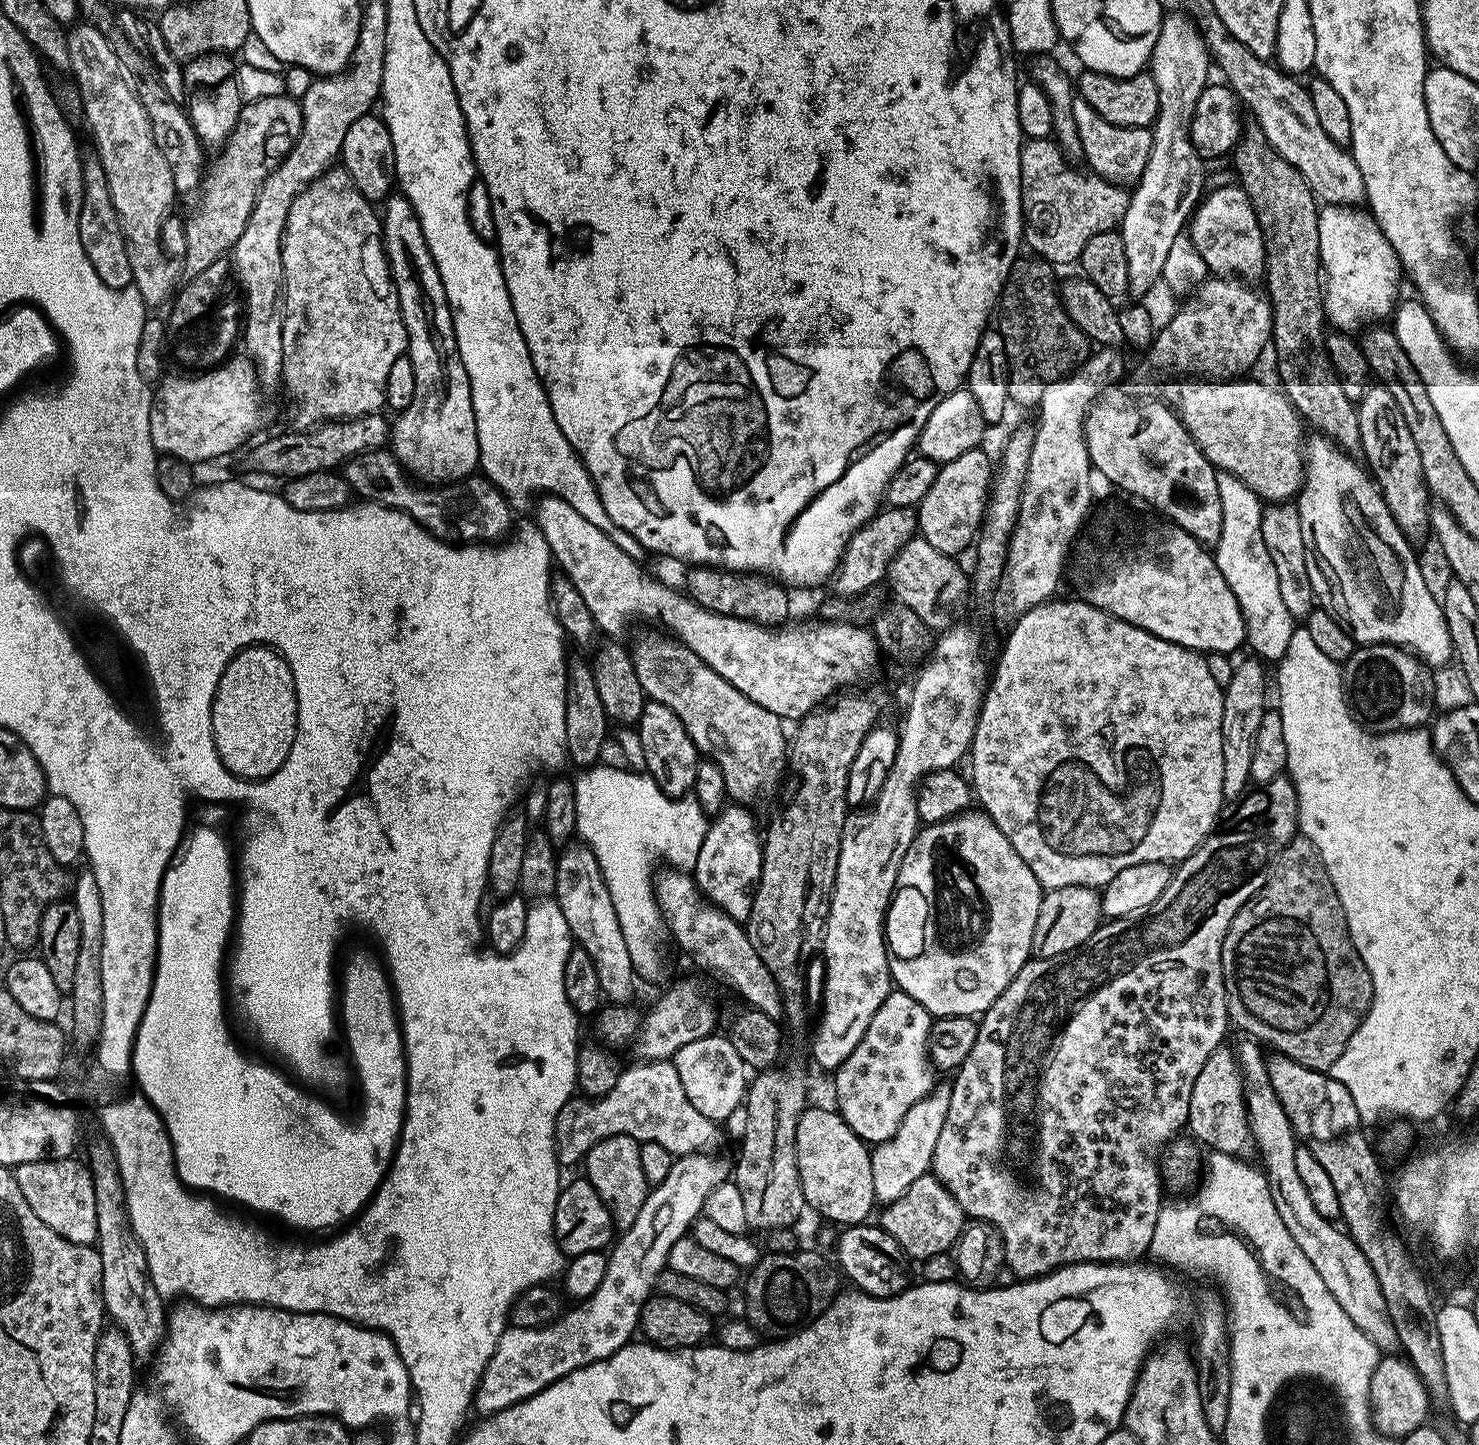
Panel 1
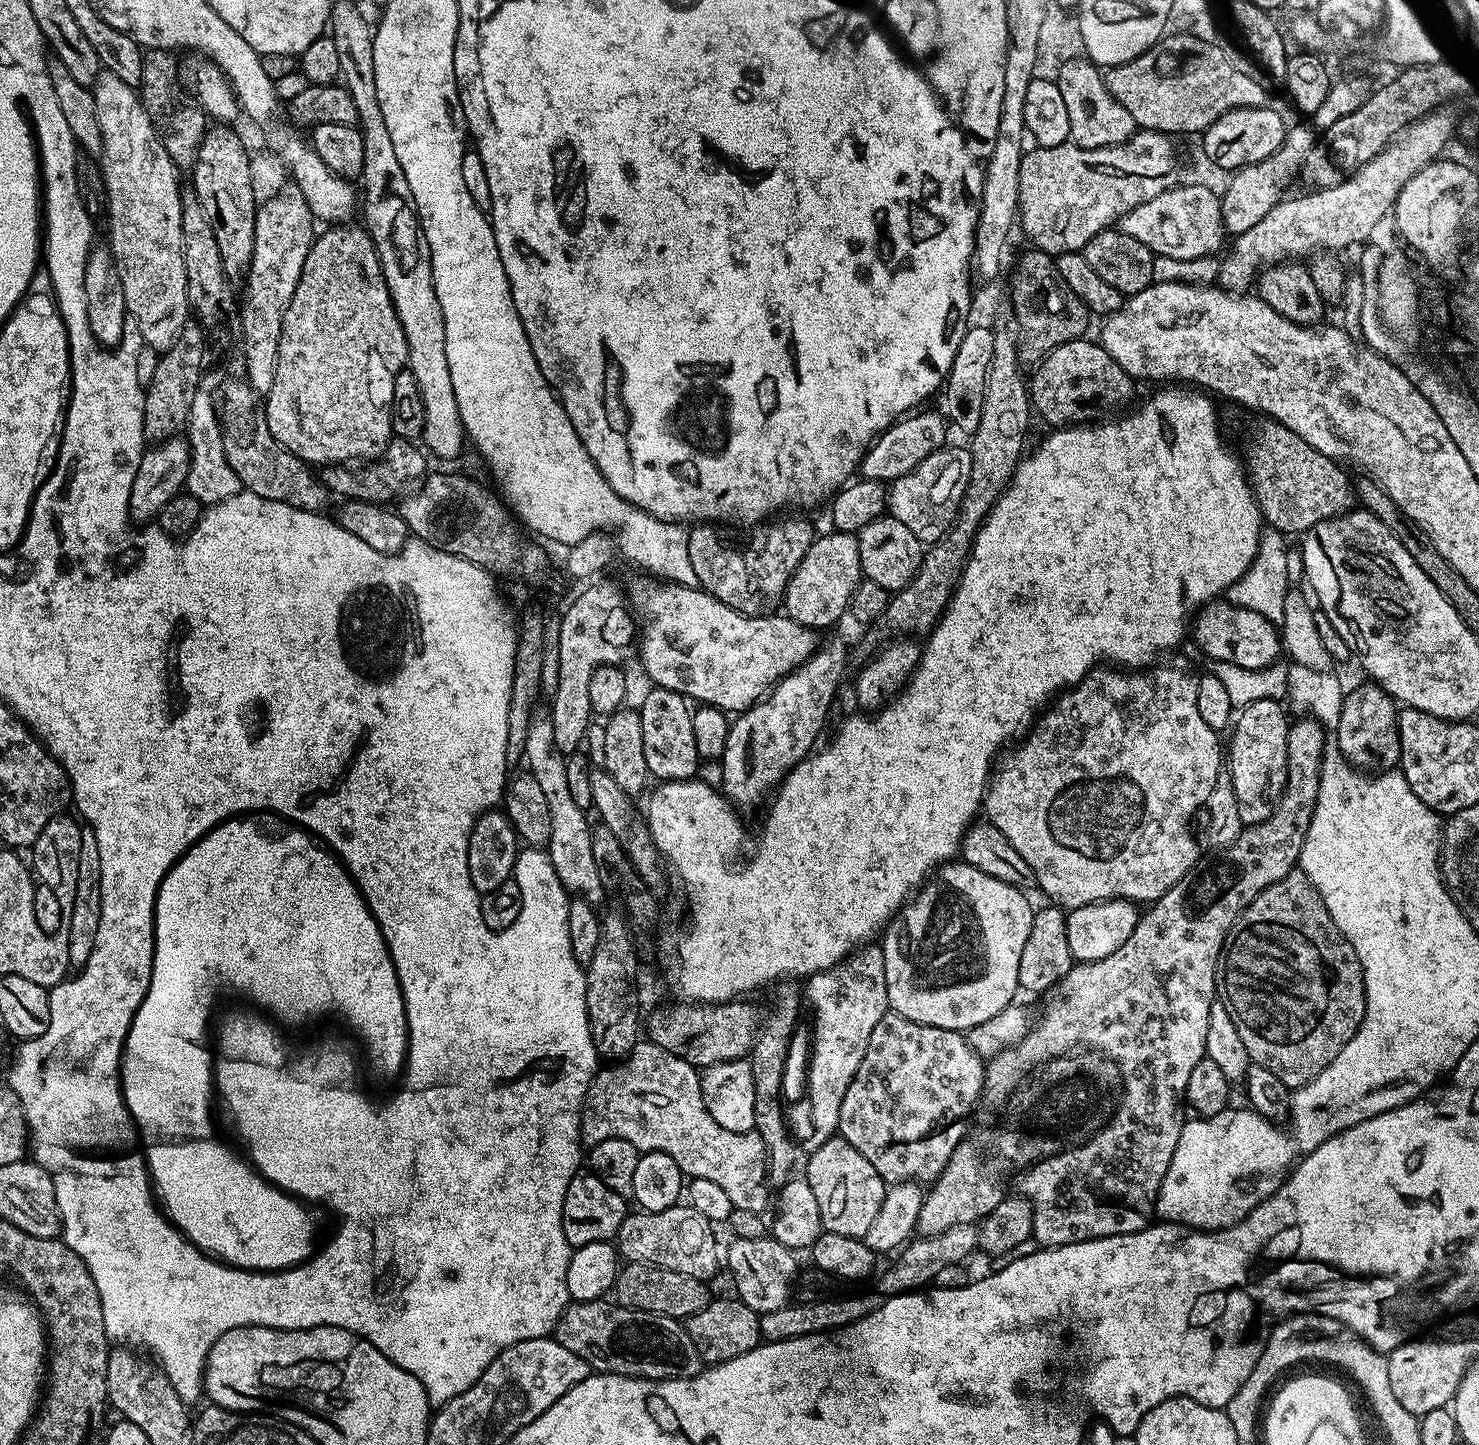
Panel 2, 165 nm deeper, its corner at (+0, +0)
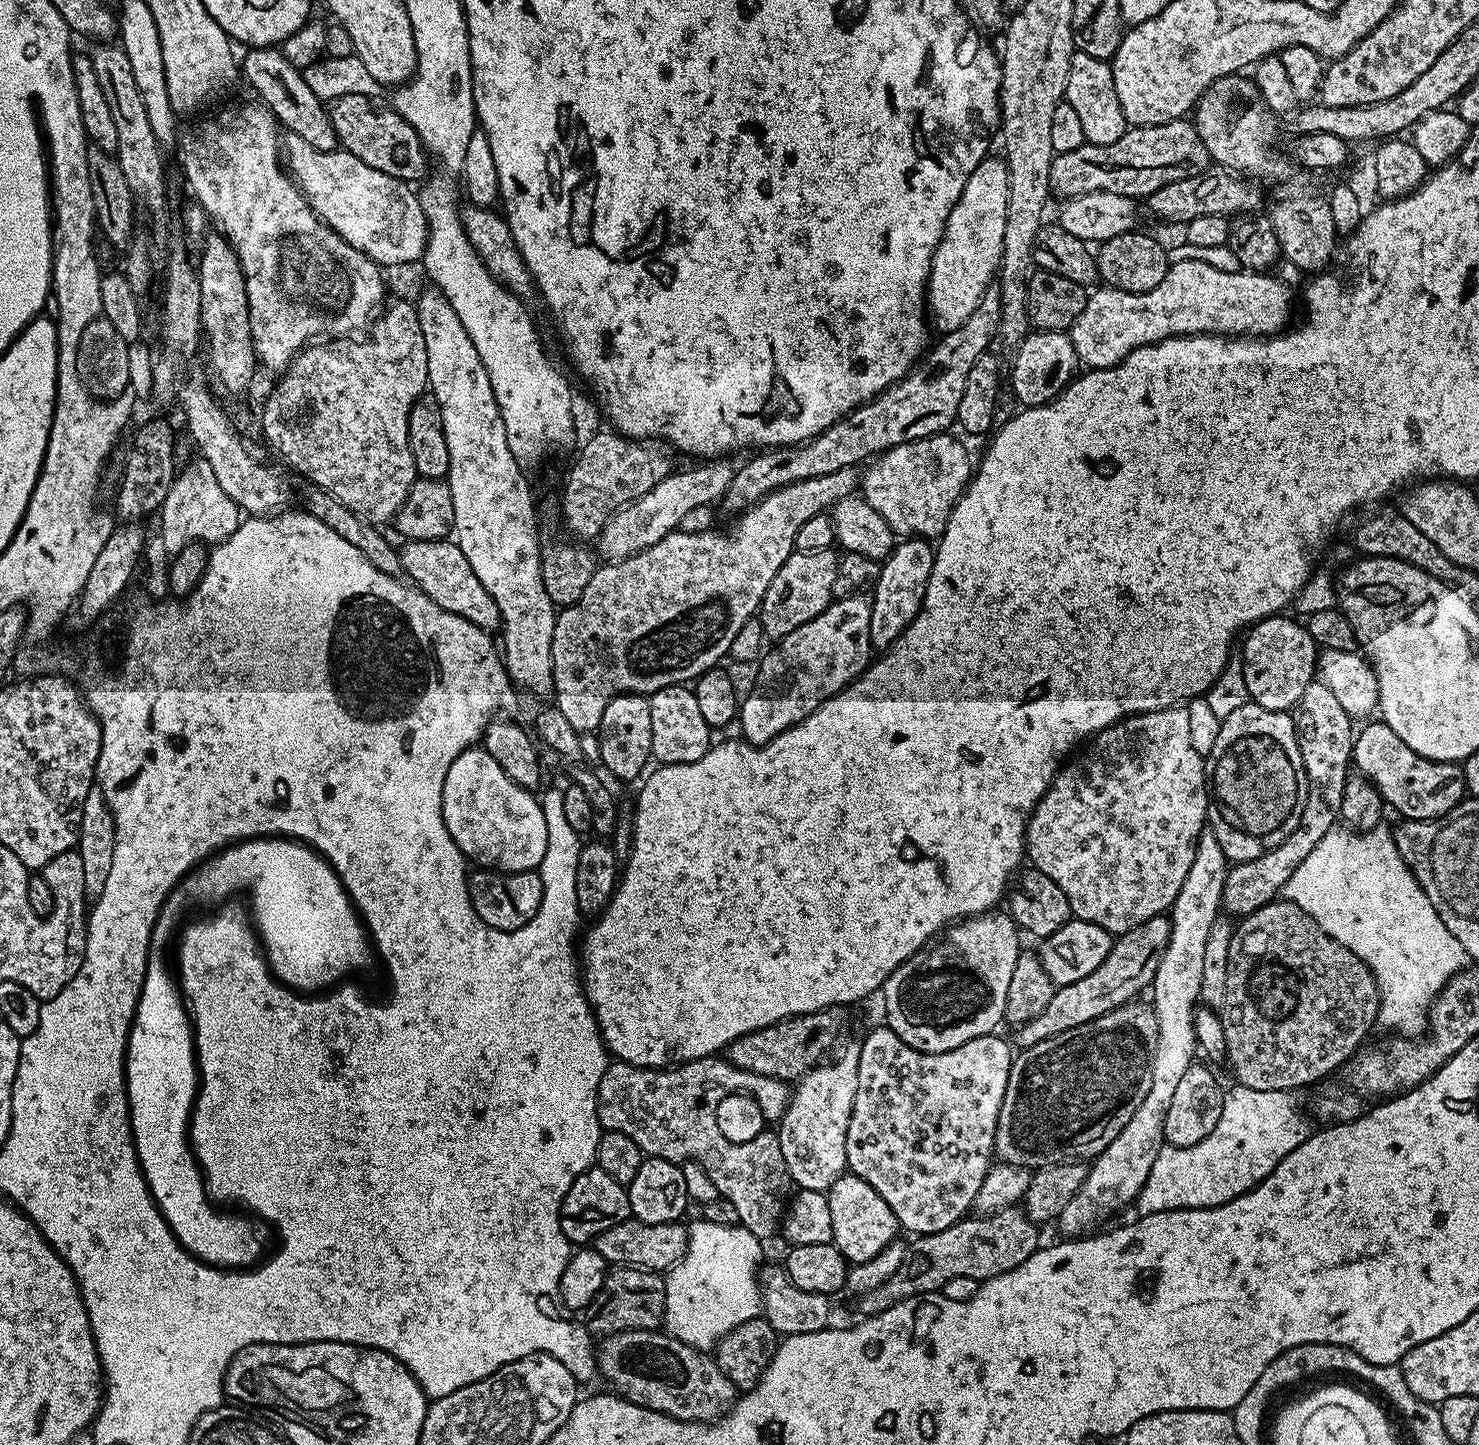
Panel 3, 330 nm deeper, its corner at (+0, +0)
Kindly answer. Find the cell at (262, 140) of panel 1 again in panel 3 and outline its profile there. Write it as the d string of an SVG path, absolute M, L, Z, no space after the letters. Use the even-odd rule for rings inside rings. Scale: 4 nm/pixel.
M346 94L331 101L330 115L336 137L346 142L347 152L354 154L354 158L362 158L366 166L374 166L374 170L382 170L382 174L390 174L390 178L395 180L423 181L429 175L430 165L424 143L418 138L414 126L410 126L391 103L380 102L377 97L366 94Z

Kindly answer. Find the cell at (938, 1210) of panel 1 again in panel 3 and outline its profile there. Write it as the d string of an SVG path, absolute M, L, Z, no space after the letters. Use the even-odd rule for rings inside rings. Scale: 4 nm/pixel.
M1129 1002L1120 1008L1112 1009L1109 1013L1102 1014L1101 1017L1083 1023L1082 1026L1072 1027L1070 1030L1062 1031L1048 1039L1043 1039L1042 1042L1023 1049L1013 1057L1010 1076L1006 1084L1006 1095L1002 1100L1002 1109L999 1110L999 1122L995 1130L993 1153L999 1161L1020 1168L1035 1170L1073 1160L1090 1160L1097 1153L1106 1150L1106 1146L1110 1146L1110 1142L1114 1142L1114 1138L1118 1138L1122 1126L1126 1126L1126 1122L1130 1122L1130 1117L1134 1114L1134 1110L1138 1110L1140 1103L1146 1099L1146 1094L1150 1094L1150 1074L1152 1073L1152 1063L1154 1062L1156 1043L1158 1042L1158 1018L1155 1010L1152 1009L1151 1003L1138 1003Z

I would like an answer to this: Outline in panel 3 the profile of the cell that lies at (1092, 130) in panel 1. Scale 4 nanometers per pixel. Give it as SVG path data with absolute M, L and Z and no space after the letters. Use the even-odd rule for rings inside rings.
M1073 51L1064 100L1075 123L1082 126L1082 134L1087 143L1109 144L1122 138L1126 131L1126 121L1122 114L1122 102L1118 102L1118 90L1114 90L1112 65L1109 61L1090 58L1090 54Z

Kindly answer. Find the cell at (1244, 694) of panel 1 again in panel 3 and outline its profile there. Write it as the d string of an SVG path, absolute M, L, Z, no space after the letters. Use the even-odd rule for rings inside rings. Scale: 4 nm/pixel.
M1205 826L1196 842L1190 874L1186 874L1186 882L1182 882L1182 890L1178 890L1178 898L1172 903L1169 944L1150 985L1150 1003L1158 1018L1158 1042L1150 1074L1150 1094L1146 1094L1138 1110L1134 1110L1130 1122L1122 1126L1118 1138L1114 1138L1114 1142L1110 1142L1110 1146L1106 1146L1106 1150L1099 1152L1091 1161L1086 1182L1078 1194L1070 1198L1066 1210L1062 1210L1060 1215L1058 1227L1064 1231L1065 1237L1083 1237L1099 1229L1099 1224L1119 1208L1127 1204L1129 1207L1144 1189L1146 1178L1150 1178L1154 1158L1158 1158L1160 1151L1166 1147L1164 1123L1170 1101L1174 1098L1178 1081L1197 1059L1195 1014L1200 1000L1206 938L1210 938L1210 930L1222 912L1229 864L1230 861L1222 854L1222 846L1218 846L1218 838L1214 838L1214 830Z

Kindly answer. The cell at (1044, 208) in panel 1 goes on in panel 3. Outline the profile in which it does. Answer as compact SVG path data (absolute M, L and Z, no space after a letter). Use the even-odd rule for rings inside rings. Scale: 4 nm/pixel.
M1181 118L1154 126L1129 127L1122 134L1122 138L1118 138L1118 142L1109 144L1086 142L1082 146L1078 146L1078 150L1055 153L1052 157L1050 182L1053 193L1057 197L1060 195L1060 198L1094 194L1095 192L1147 198L1150 194L1154 194L1154 190L1162 190L1162 186L1167 186L1170 182L1178 182L1181 178L1194 178L1194 174L1202 174L1209 166L1210 157L1195 123L1191 119Z

